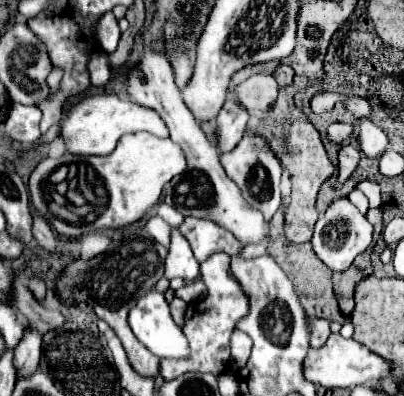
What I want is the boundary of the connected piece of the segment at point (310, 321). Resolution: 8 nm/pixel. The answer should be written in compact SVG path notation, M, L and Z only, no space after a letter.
M307 316L307 326L311 326L311 338L309 338L309 346L317 348L323 346L325 340L329 338L329 322L321 320L321 318L311 318Z

